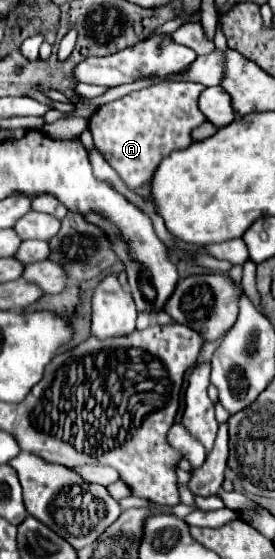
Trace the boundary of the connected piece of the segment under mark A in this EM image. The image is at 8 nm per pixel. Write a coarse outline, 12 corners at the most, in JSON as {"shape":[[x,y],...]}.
{"shape":[[200,83],[102,105],[94,147],[130,189],[206,121]]}

